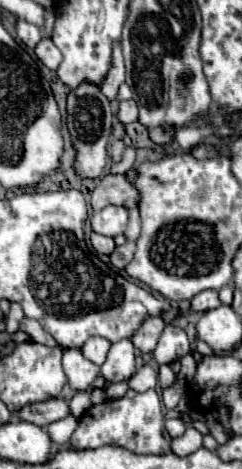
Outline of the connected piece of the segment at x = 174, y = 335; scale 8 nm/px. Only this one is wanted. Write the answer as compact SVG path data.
M168 324L158 340L158 346L154 350L154 358L158 364L172 364L186 356L190 352L190 342L186 338L186 332Z

